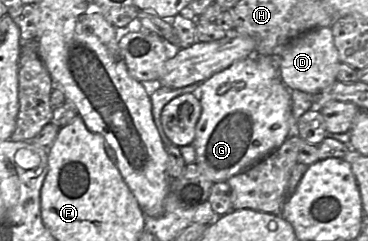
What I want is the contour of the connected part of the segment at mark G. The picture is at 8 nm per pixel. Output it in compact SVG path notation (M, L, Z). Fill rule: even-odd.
M251 56L233 63L198 86L202 112L193 146L196 163L212 182L227 181L269 155L291 134L291 90L282 82L272 57Z

